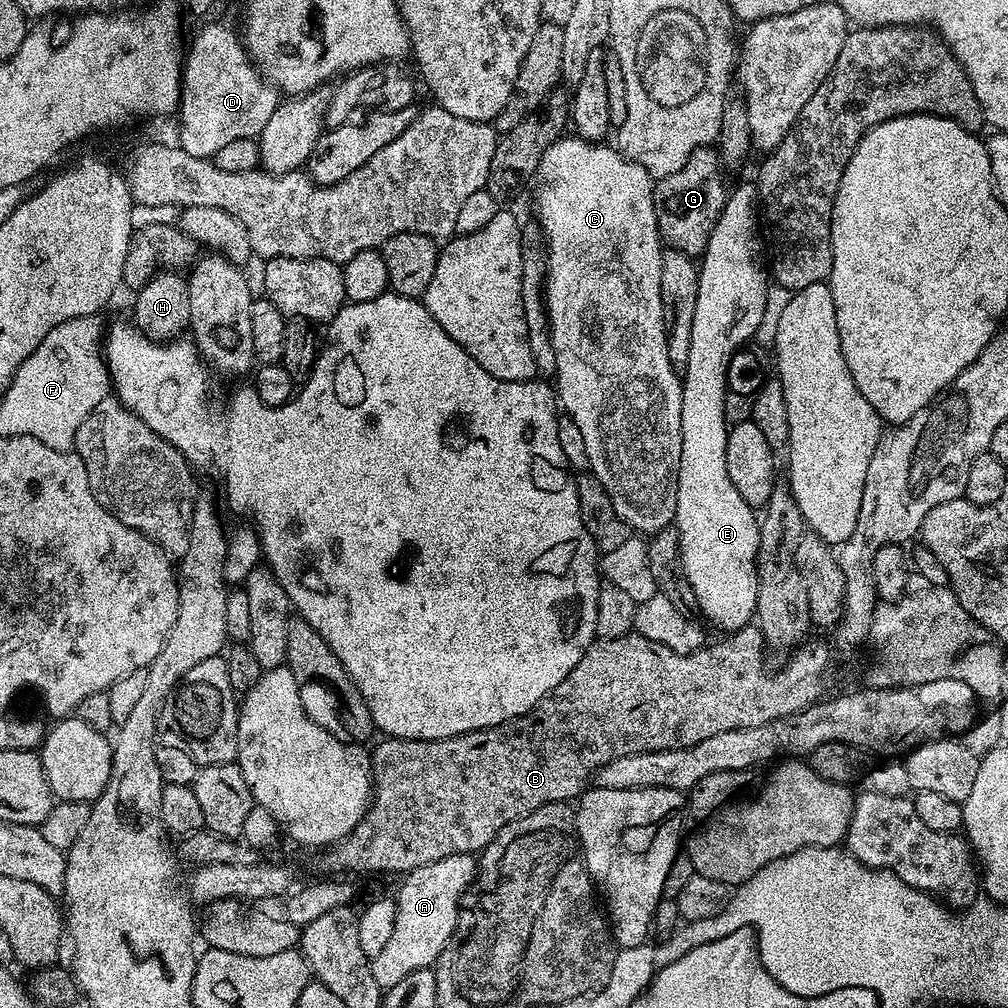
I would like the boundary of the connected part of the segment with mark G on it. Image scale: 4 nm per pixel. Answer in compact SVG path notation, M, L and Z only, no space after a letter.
M715 147L699 148L690 154L686 166L669 176L659 177L655 181L652 189L652 198L654 200L654 210L656 211L656 221L660 231L660 239L669 248L676 248L682 254L693 258L703 257L710 234L714 230L716 220L724 209L726 199L726 187L724 188L724 176L722 173L720 155Z

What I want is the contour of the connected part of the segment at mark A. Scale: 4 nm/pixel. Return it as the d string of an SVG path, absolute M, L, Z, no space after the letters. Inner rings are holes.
M467 852L450 854L450 858L438 858L438 862L418 866L401 879L404 881L400 884L400 893L395 893L394 896L394 930L390 933L385 948L370 960L374 982L378 982L381 990L398 986L398 982L402 982L406 974L414 974L414 970L432 968L435 965L446 942L450 942L456 932L464 893L473 887L477 876L477 857Z

